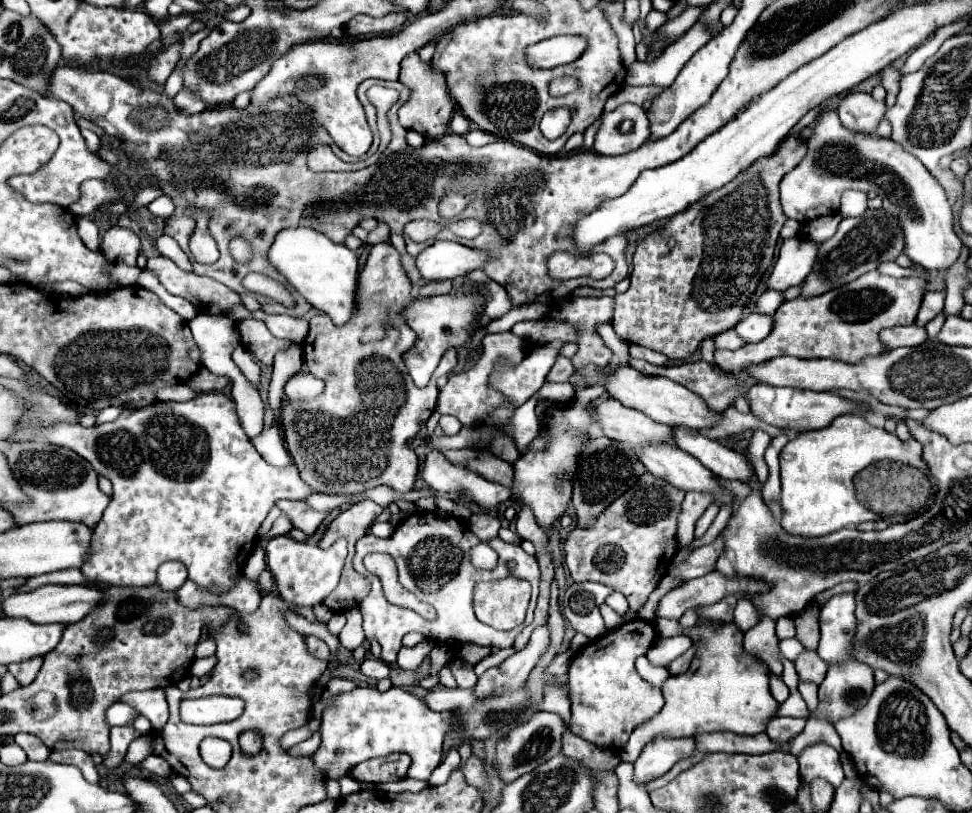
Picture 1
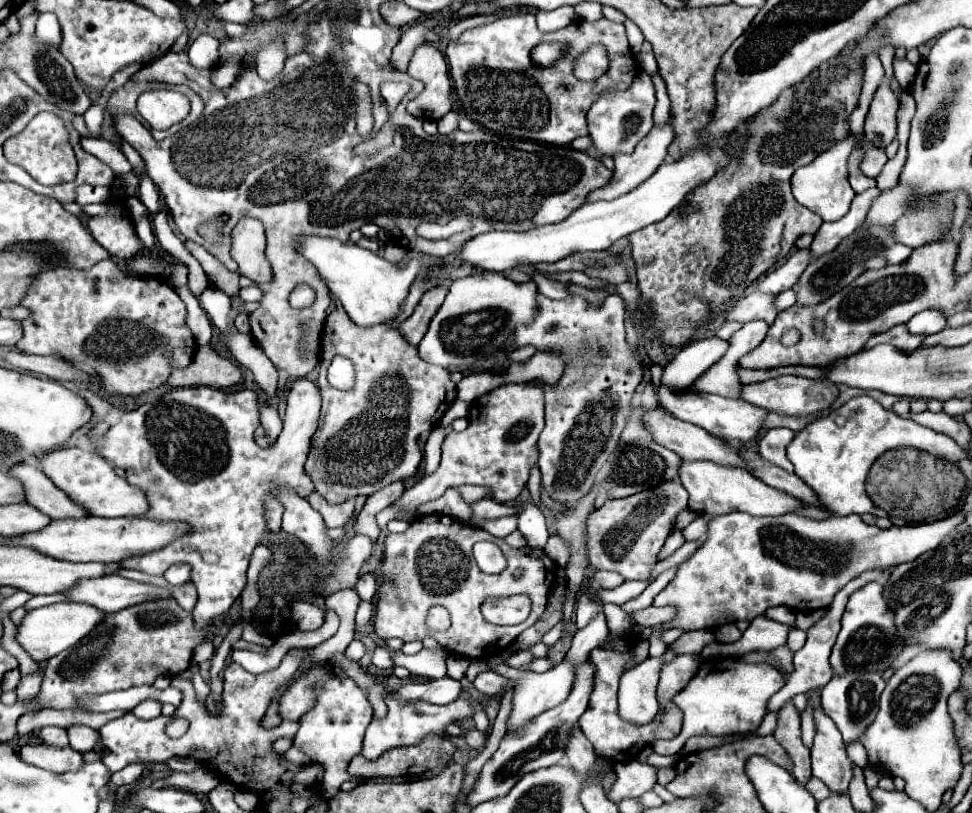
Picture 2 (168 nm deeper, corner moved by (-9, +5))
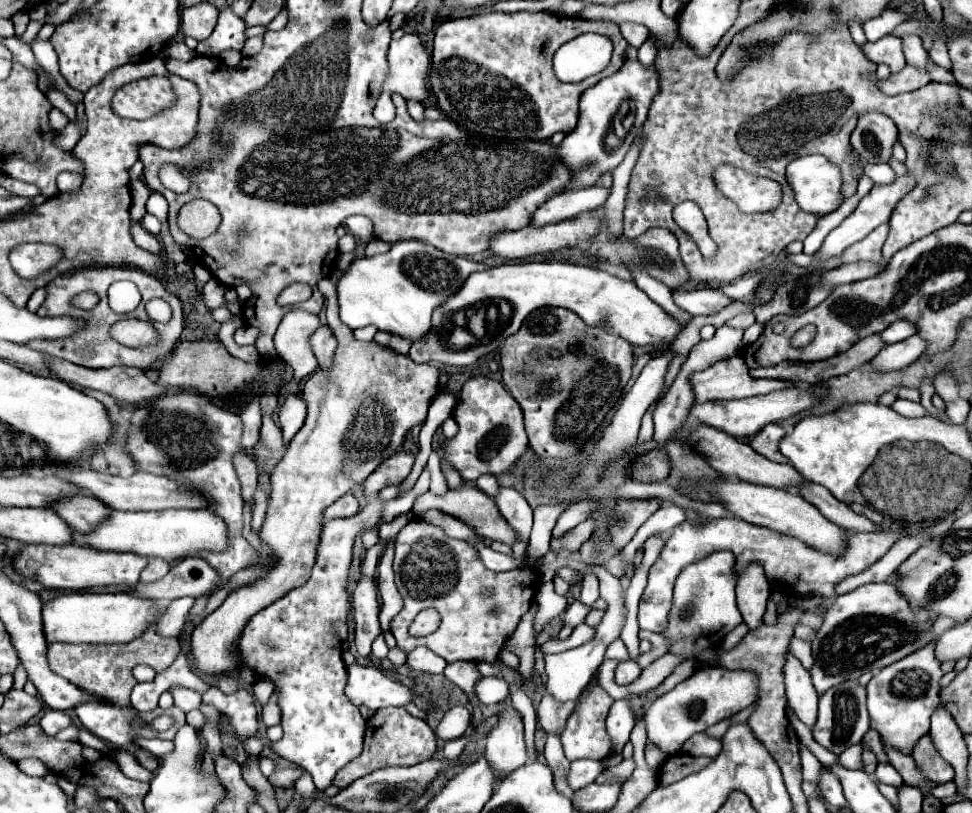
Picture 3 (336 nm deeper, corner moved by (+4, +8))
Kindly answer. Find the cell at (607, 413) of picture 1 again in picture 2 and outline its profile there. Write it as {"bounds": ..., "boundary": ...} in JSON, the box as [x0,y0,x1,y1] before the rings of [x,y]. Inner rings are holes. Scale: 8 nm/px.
{"bounds":[644,408,746,468],"boundary":[[[656,408],[656,410],[650,410],[644,414],[644,424],[646,428],[650,430],[654,442],[658,440],[658,444],[666,446],[668,450],[676,452],[682,460],[710,460],[714,464],[720,464],[720,466],[732,466],[732,468],[746,468],[746,462],[744,458],[740,456],[740,448],[724,442],[722,438],[716,438],[712,434],[708,434],[706,430],[702,430],[700,426],[694,426],[690,422],[682,422],[670,414],[666,414],[662,408]]]}

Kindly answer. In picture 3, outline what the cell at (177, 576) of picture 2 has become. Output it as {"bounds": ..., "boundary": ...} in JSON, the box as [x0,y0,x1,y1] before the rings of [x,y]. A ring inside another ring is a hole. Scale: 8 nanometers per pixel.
{"bounds":[139,557,171,583],"boundary":[[[153,557],[153,559],[149,559],[147,567],[141,571],[141,579],[139,579],[139,581],[143,581],[143,583],[153,583],[153,581],[165,577],[165,573],[169,573],[169,569],[171,569],[169,563],[165,563],[165,561],[159,559],[159,557]]]}

